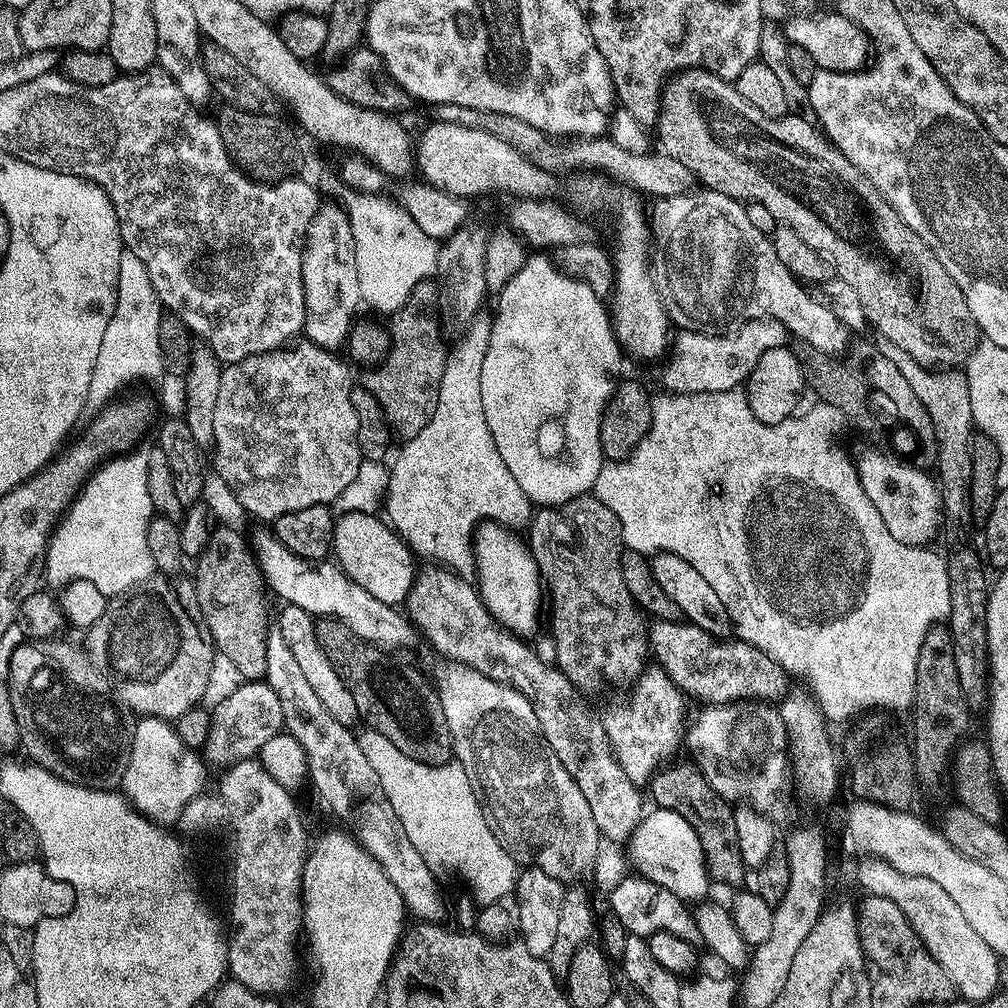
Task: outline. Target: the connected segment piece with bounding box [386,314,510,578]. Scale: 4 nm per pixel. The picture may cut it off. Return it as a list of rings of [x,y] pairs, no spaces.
[[[481,314],[475,316],[467,325],[468,333],[456,344],[456,349],[452,348],[448,353],[448,361],[442,374],[442,382],[438,390],[438,406],[426,422],[422,430],[414,438],[403,441],[399,446],[400,453],[396,456],[396,461],[390,464],[388,473],[388,494],[386,497],[386,508],[388,504],[388,516],[386,520],[394,531],[409,545],[412,551],[421,556],[433,556],[433,561],[439,562],[443,567],[453,571],[461,578],[468,578],[476,571],[476,554],[474,551],[474,537],[481,522],[504,522],[508,516],[508,508],[504,503],[508,500],[508,484],[510,488],[510,477],[508,475],[508,462],[498,454],[498,446],[494,446],[494,438],[484,421],[484,411],[482,410],[482,390],[480,389],[480,371],[482,370],[482,358],[486,358],[486,346],[490,342],[490,330],[492,329],[492,316]]]

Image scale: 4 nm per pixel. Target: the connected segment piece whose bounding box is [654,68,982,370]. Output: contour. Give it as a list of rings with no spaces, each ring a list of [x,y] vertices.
[[[691,68],[683,71],[676,79],[678,80],[673,85],[671,83],[663,95],[660,118],[654,125],[654,131],[660,135],[660,144],[664,147],[661,148],[663,155],[678,158],[678,162],[682,162],[682,166],[686,166],[686,170],[690,170],[693,177],[705,188],[713,188],[715,192],[726,194],[745,205],[761,204],[766,206],[766,210],[770,210],[770,214],[774,214],[777,222],[785,228],[792,228],[794,234],[798,234],[798,238],[802,238],[802,242],[806,242],[806,246],[810,246],[831,266],[833,273],[839,279],[850,282],[850,286],[854,286],[858,290],[858,298],[862,298],[862,306],[868,315],[869,325],[873,329],[877,328],[877,333],[880,336],[890,338],[890,342],[894,342],[894,346],[906,350],[906,354],[910,354],[910,358],[914,358],[914,362],[918,362],[923,368],[933,370],[956,370],[966,364],[968,356],[976,348],[982,333],[980,327],[974,322],[974,314],[970,314],[970,306],[966,306],[966,298],[962,294],[962,290],[958,290],[958,282],[954,282],[954,278],[950,278],[950,274],[946,274],[946,266],[942,266],[942,262],[938,262],[934,250],[930,250],[930,246],[926,246],[926,242],[922,242],[922,238],[918,238],[918,234],[914,234],[914,230],[910,230],[910,226],[906,226],[906,222],[902,222],[898,210],[894,210],[894,206],[890,206],[890,202],[886,202],[886,198],[872,185],[870,178],[866,178],[866,174],[862,174],[862,170],[858,170],[858,166],[854,166],[854,162],[850,162],[850,158],[841,154],[813,121],[804,120],[800,114],[770,118],[766,114],[762,114],[762,110],[754,110],[754,106],[750,106],[750,102],[746,102],[746,98],[742,98],[742,94],[738,94],[735,83],[718,78],[714,73],[707,72],[704,68]]]

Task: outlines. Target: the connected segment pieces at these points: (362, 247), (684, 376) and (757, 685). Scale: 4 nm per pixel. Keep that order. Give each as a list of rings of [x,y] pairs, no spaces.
[[[349,191],[346,211],[354,238],[354,262],[358,266],[358,286],[360,298],[365,305],[373,304],[380,312],[396,312],[410,298],[410,294],[424,280],[432,280],[437,275],[440,263],[441,245],[434,237],[427,237],[425,231],[397,203],[383,200],[383,195]]]
[[[755,320],[727,334],[715,336],[704,336],[700,332],[677,331],[667,353],[668,365],[660,372],[660,380],[664,383],[663,391],[668,394],[681,394],[725,392],[731,388],[739,388],[748,379],[766,350],[785,347],[789,340],[788,329],[783,328],[777,320]]]
[[[680,620],[651,621],[646,632],[655,663],[676,683],[677,688],[698,696],[705,705],[731,704],[736,700],[757,698],[776,702],[785,695],[784,667],[762,654],[752,644],[738,638],[716,640],[706,630]]]

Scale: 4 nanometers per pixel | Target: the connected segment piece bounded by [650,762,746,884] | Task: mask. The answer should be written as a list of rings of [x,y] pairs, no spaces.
[[[695,763],[666,764],[658,767],[652,775],[652,804],[657,808],[676,811],[694,828],[702,846],[702,854],[705,855],[708,873],[715,883],[716,880],[720,884],[742,883],[746,869],[738,846],[737,813],[732,813],[723,795],[710,788]]]

